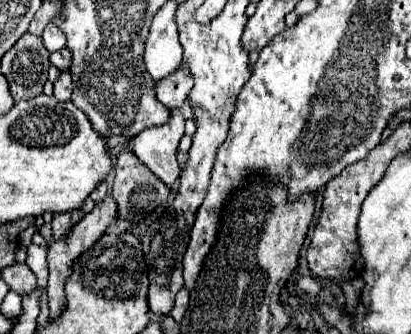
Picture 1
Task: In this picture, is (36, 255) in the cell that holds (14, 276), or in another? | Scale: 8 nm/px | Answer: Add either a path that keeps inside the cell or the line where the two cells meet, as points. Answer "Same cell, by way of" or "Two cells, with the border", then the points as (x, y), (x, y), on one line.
Two cells, with the border (26, 262), (30, 266), (30, 269), (32, 269), (32, 271), (37, 275), (37, 288)

